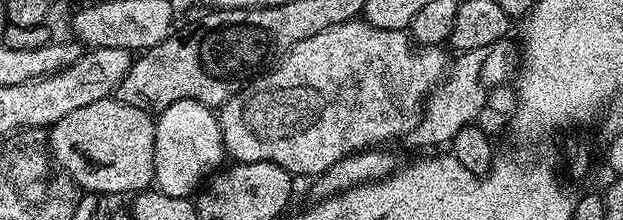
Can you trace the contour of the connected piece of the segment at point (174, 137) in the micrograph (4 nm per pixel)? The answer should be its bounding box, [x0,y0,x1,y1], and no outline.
[154,99,225,199]

